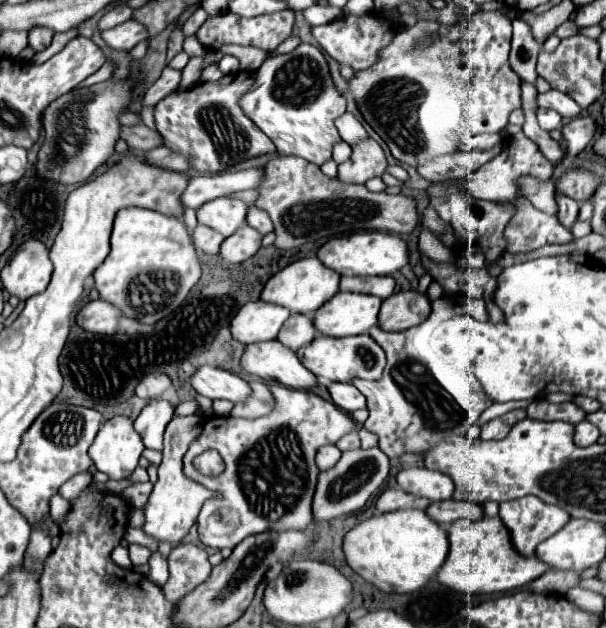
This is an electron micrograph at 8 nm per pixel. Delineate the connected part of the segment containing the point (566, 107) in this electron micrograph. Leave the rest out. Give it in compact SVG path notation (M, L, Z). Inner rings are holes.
M551 89L549 93L539 95L537 101L539 101L539 107L553 109L553 111L557 111L561 117L565 117L565 119L579 117L581 111L583 111L569 95L563 95L561 91L555 91L555 89Z

